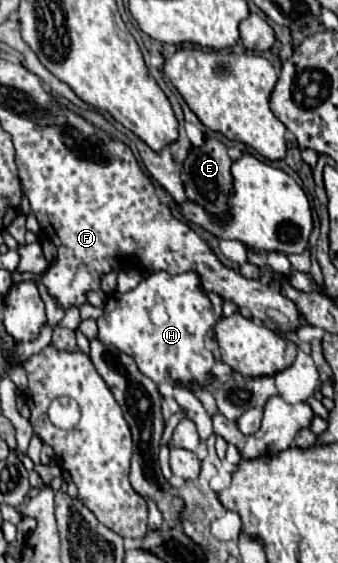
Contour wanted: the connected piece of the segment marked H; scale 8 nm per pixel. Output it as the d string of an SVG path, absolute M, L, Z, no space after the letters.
M158 271L148 275L136 289L114 293L106 299L104 315L98 319L98 339L128 353L138 369L156 385L178 383L192 389L192 381L198 381L204 389L210 389L216 359L204 347L204 337L220 317L222 297L206 293L198 273L168 275L166 271Z

